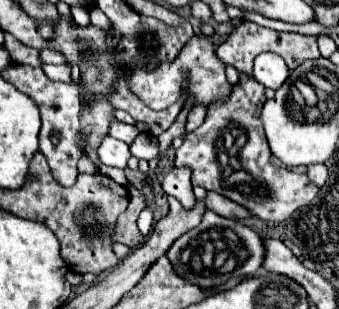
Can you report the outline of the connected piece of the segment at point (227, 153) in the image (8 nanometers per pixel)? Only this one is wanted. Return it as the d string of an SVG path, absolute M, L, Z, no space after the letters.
M246 75L232 87L232 97L226 103L216 103L206 115L206 121L184 135L184 143L176 149L174 167L192 169L192 185L216 191L234 203L248 209L254 217L264 221L286 221L294 211L310 205L318 195L318 187L306 175L294 173L270 163L270 149L260 125L260 109L264 107L264 87Z

